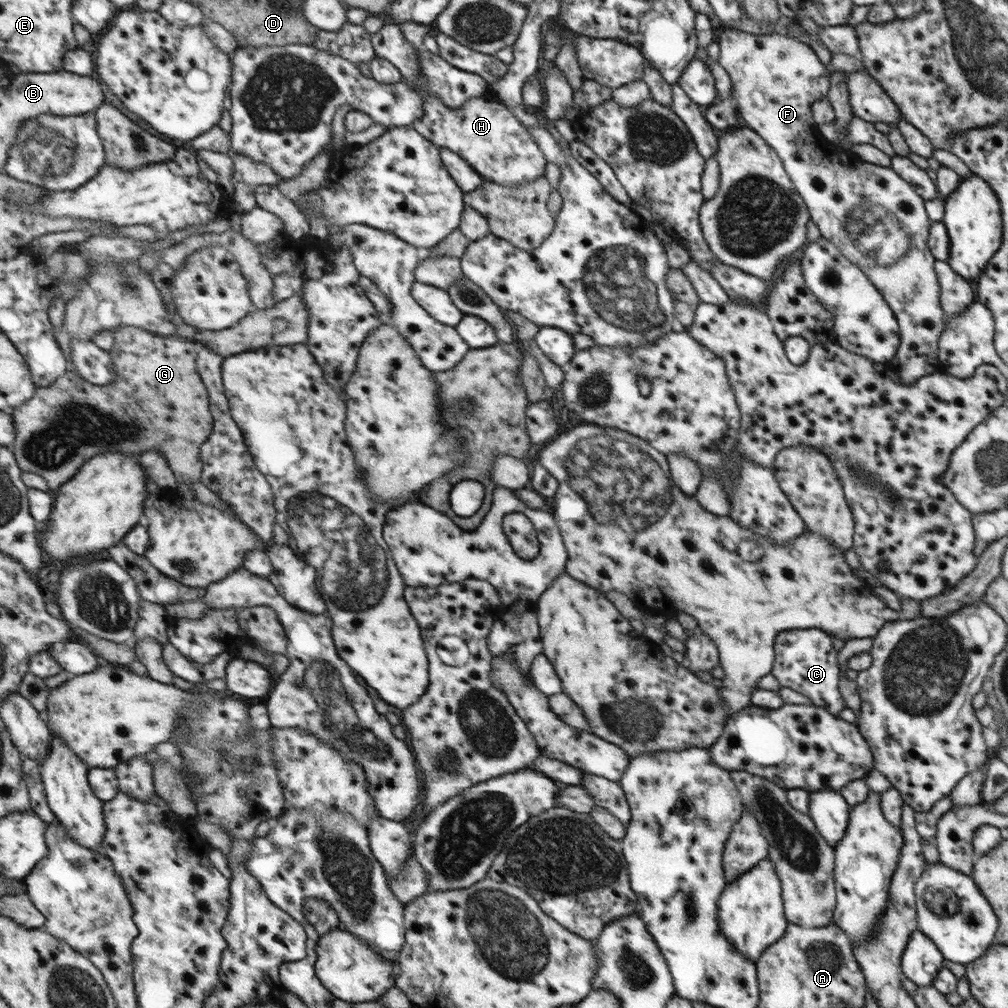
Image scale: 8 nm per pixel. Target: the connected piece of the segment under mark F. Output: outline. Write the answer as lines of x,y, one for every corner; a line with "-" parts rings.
730,28
720,32
716,42
720,45
718,62
733,82
733,97
737,100
741,124
754,129
772,146
777,156
784,161
797,191
805,197
821,236
830,240
842,252
842,256
853,261
868,276
871,284
893,309
899,324
900,344
897,354
888,365
899,372
898,380
909,385
916,383
922,376
938,372
941,366
940,340
948,320
941,304
936,258
926,246
930,220
926,216
920,193
891,166
886,168
866,164
860,157
843,151
836,143
828,142
819,135
811,106
816,100
827,96
831,73
810,46
784,34
754,35

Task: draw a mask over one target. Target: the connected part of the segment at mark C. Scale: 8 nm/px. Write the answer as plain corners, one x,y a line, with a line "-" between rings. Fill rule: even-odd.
818,628
793,629
780,632
775,640
775,662
771,673
784,688
792,688
804,694
814,706
825,708
834,715
842,716
849,705
840,689
842,680
841,658
838,648
834,648
834,636

